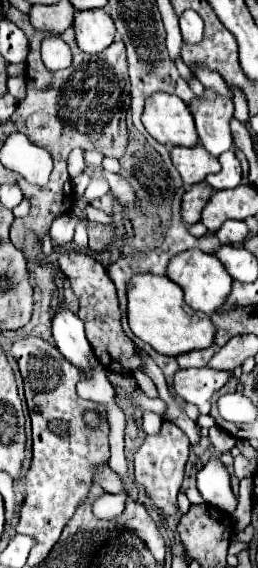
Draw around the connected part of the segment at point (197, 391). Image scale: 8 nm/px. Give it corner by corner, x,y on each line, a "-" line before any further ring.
180,369
174,375
174,391
188,403
194,403
200,413
210,413
210,401
216,391
220,391
228,379
232,377
230,371
218,369

